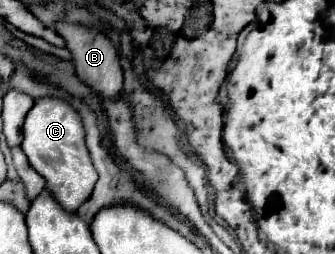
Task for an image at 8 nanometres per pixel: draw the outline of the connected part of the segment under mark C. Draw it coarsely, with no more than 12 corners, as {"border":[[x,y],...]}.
{"border":[[36,99],[22,151],[62,209],[90,197],[96,169],[80,115]]}

